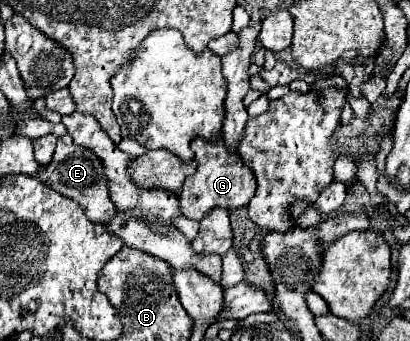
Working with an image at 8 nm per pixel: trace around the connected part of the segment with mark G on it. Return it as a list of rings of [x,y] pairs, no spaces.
[[[219,133],[219,139],[195,137],[191,143],[191,149],[195,151],[197,171],[183,181],[183,189],[179,195],[179,205],[183,207],[183,217],[201,221],[203,215],[209,213],[213,207],[225,207],[225,209],[233,211],[251,201],[251,197],[255,195],[255,187],[257,187],[255,175],[241,161],[237,151],[227,151],[227,145],[223,143],[223,133]]]

